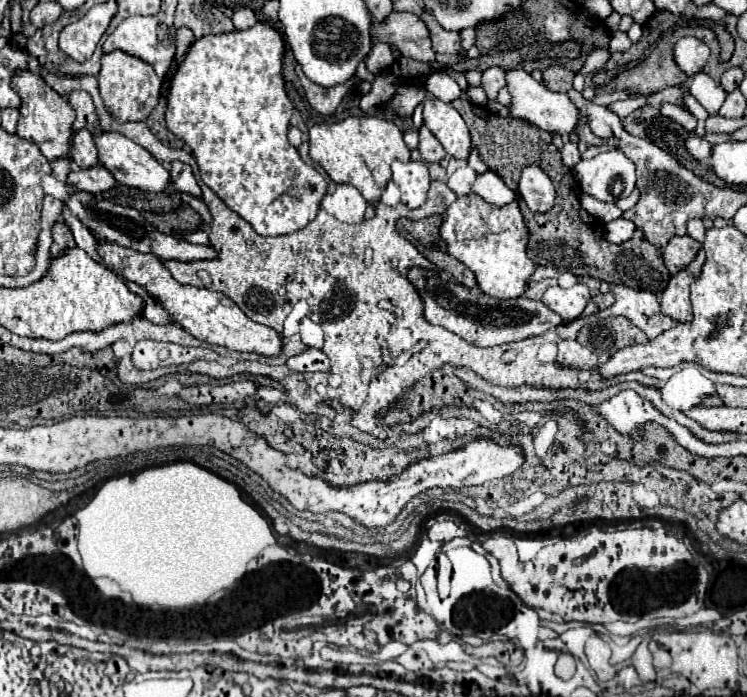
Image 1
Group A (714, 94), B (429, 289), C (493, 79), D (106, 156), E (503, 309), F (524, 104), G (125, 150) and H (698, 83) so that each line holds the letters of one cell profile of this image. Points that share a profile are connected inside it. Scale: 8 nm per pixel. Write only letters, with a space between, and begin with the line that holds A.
A H
B E
C
D G
F

